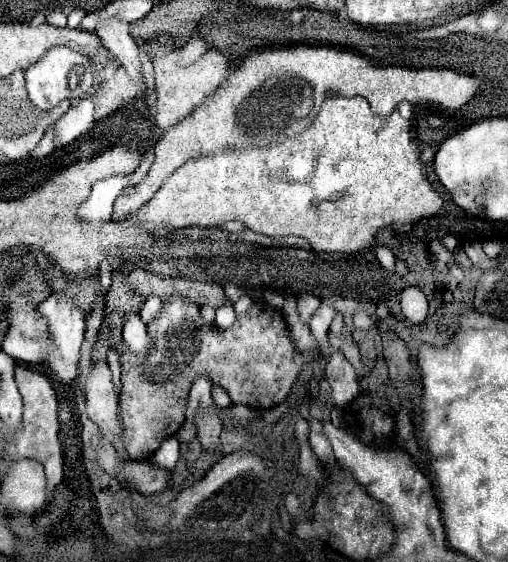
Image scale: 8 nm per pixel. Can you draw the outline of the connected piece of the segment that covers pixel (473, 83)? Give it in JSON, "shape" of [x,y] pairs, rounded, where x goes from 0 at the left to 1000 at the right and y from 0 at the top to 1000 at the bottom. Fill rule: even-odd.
{"shape":[[[589,80],[589,84],[569,84],[569,87],[530,87],[518,94],[498,94],[490,98],[478,116],[470,119],[470,126],[463,126],[463,133],[455,133],[455,141],[447,141],[447,148],[439,148],[439,155],[431,155],[431,162],[423,169],[415,169],[415,176],[407,176],[407,183],[400,183],[400,190],[392,190],[392,198],[380,198],[368,212],[360,212],[360,219],[348,219],[344,226],[329,226],[321,233],[321,240],[313,244],[313,208],[309,208],[309,165],[305,165],[305,137],[289,141],[289,194],[293,194],[293,215],[301,222],[301,240],[297,247],[305,247],[309,262],[305,262],[305,286],[293,301],[293,308],[278,319],[274,329],[262,329],[254,336],[246,336],[224,361],[222,388],[228,393],[252,390],[254,384],[266,383],[278,370],[281,361],[289,361],[305,340],[321,329],[321,322],[348,301],[356,297],[364,286],[372,283],[388,283],[447,262],[494,262],[494,258],[533,258],[541,251],[561,251],[585,237],[593,237],[596,230],[604,230],[612,222],[612,215],[620,212],[620,205],[628,201],[628,190],[636,183],[636,176],[652,173],[652,169],[683,169],[683,173],[699,173],[711,169],[726,180],[730,194],[738,205],[746,208],[762,208],[770,205],[770,198],[789,183],[789,176],[801,176],[805,183],[860,183],[872,194],[904,194],[911,190],[943,158],[947,141],[931,137],[931,133],[915,133],[915,130],[900,130],[892,123],[801,123],[801,119],[785,119],[785,116],[762,116],[762,119],[738,119],[726,116],[726,109],[711,98],[699,98],[695,91],[671,91],[663,84],[612,84],[612,80]],[[482,247],[522,247],[522,254],[482,254]]]}

